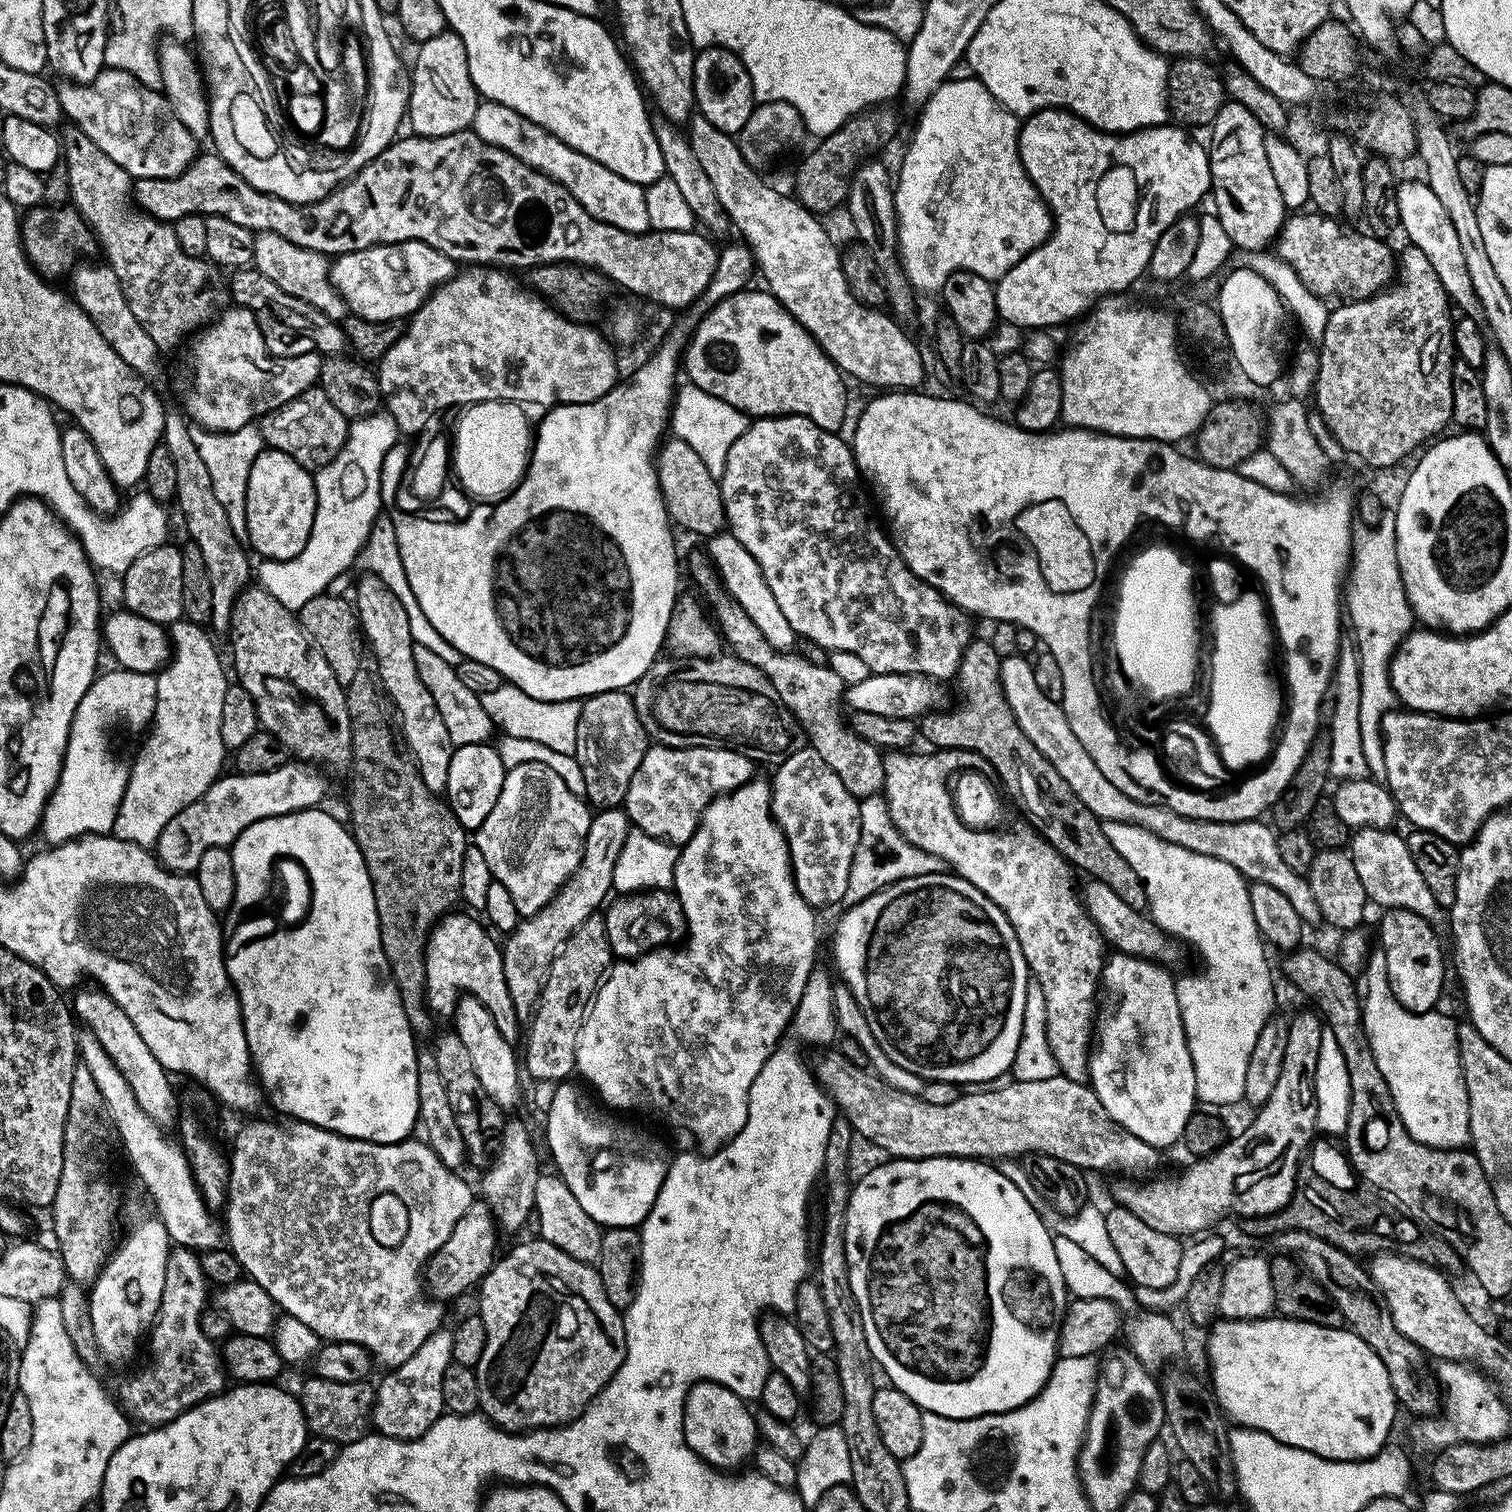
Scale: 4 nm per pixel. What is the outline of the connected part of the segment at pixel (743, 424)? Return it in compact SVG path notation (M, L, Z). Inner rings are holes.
M691 382L681 383L674 393L670 409L671 435L686 442L686 446L692 447L694 454L702 458L702 463L712 476L719 478L722 475L730 446L734 446L738 438L742 438L749 423L749 417L745 413L722 402L722 398L714 398L714 394L706 394L706 390L694 386Z

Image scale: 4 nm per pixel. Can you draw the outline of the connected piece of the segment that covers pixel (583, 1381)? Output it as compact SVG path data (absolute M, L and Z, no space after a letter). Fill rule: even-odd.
M542 1238L516 1244L493 1263L478 1285L478 1314L486 1322L486 1350L474 1369L478 1378L479 1411L506 1432L559 1428L579 1418L586 1406L614 1378L628 1352L621 1309L606 1298L599 1271L570 1258Z

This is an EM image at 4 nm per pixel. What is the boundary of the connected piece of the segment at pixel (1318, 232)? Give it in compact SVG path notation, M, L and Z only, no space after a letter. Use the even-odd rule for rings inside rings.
M1315 210L1289 215L1274 241L1275 255L1286 261L1305 286L1321 298L1344 296L1340 298L1364 300L1384 291L1397 275L1397 253L1392 253L1383 239L1372 234L1363 236L1360 232L1347 232L1340 222Z

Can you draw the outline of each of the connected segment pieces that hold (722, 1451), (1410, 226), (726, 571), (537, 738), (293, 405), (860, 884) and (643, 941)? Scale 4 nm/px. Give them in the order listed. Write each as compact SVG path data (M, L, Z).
M712 1380L698 1382L684 1399L684 1437L694 1454L717 1470L736 1470L758 1447L758 1433L753 1409L748 1409L736 1388L715 1384Z
M1423 179L1408 180L1397 187L1398 214L1400 215L1400 228L1408 235L1407 243L1422 250L1426 258L1430 258L1430 266L1440 279L1451 303L1461 309L1463 315L1483 321L1484 311L1474 294L1474 282L1470 280L1470 270L1466 270L1466 258L1462 254L1462 246L1458 243L1458 233L1454 231L1454 222L1450 222L1450 214L1442 207L1442 202L1430 190L1430 186Z
M731 534L713 536L707 544L707 554L716 565L720 573L720 583L728 595L746 612L754 626L758 626L758 630L766 638L766 642L770 642L772 648L791 649L798 639L797 634L790 622L786 622L786 614L782 614L778 602L774 602L774 594L770 594L770 586L766 586L766 578L762 578L762 570L750 550L746 550L746 546L742 546L742 542L738 542L738 538Z
M502 682L498 686L498 690L494 690L490 694L488 713L493 725L505 736L530 738L530 742L542 742L542 746L550 746L550 750L558 750L558 754L575 756L580 706L581 701L578 700L530 698L530 694L526 694L522 689L514 687L513 684Z
M319 386L308 388L301 396L280 408L261 416L258 421L260 436L268 448L278 450L309 470L325 468L342 450L348 437L348 417L326 398Z
M883 795L865 796L860 800L860 833L854 858L850 862L850 882L846 882L843 903L851 906L870 898L878 890L898 882L902 878L918 878L922 874L945 871L942 858L918 850L894 826L888 803Z
M675 891L629 892L615 898L617 900L613 899L602 912L613 957L634 960L656 948L679 945L685 939L688 923Z

